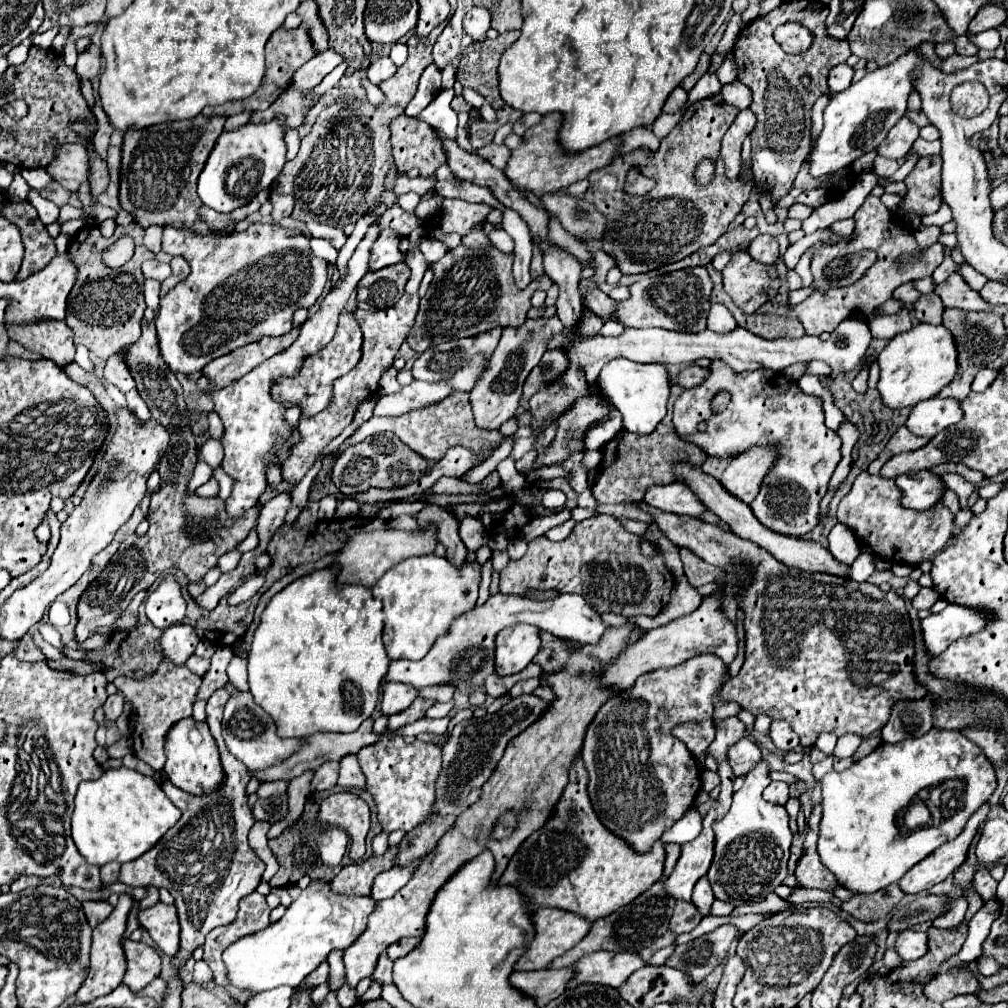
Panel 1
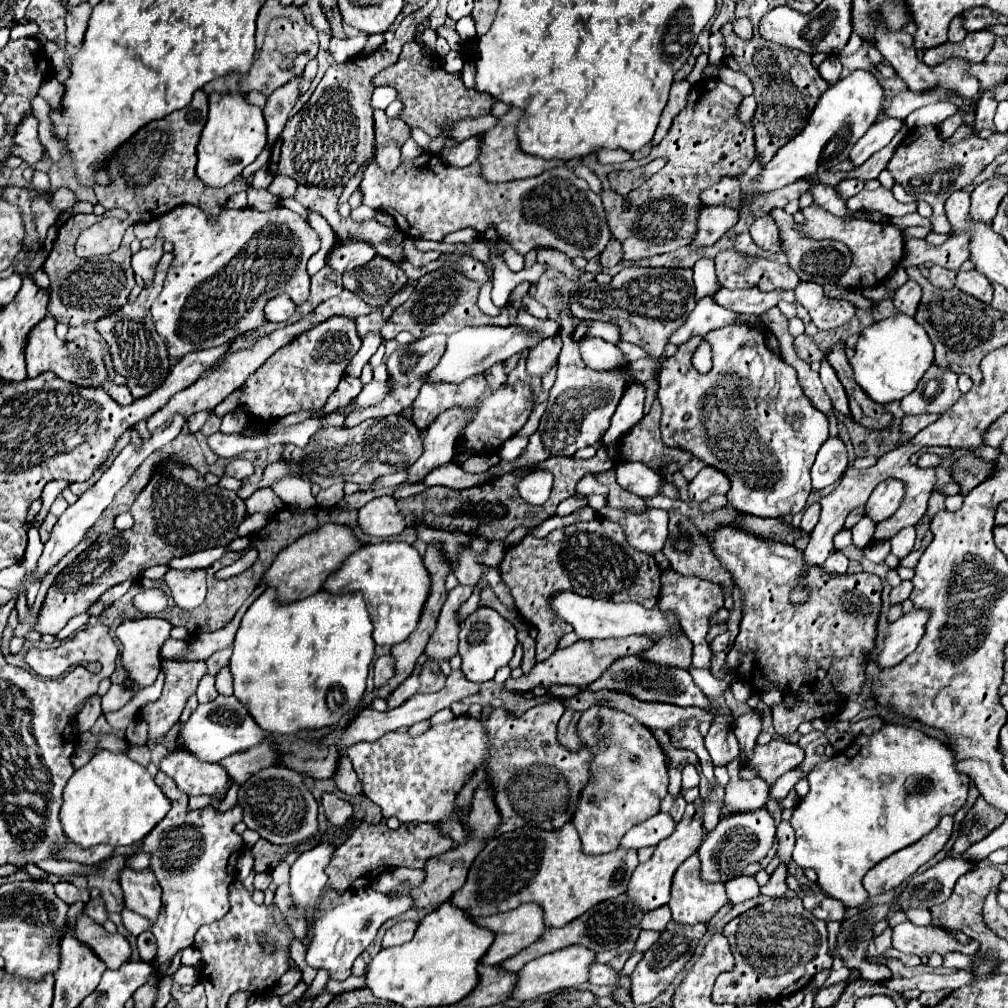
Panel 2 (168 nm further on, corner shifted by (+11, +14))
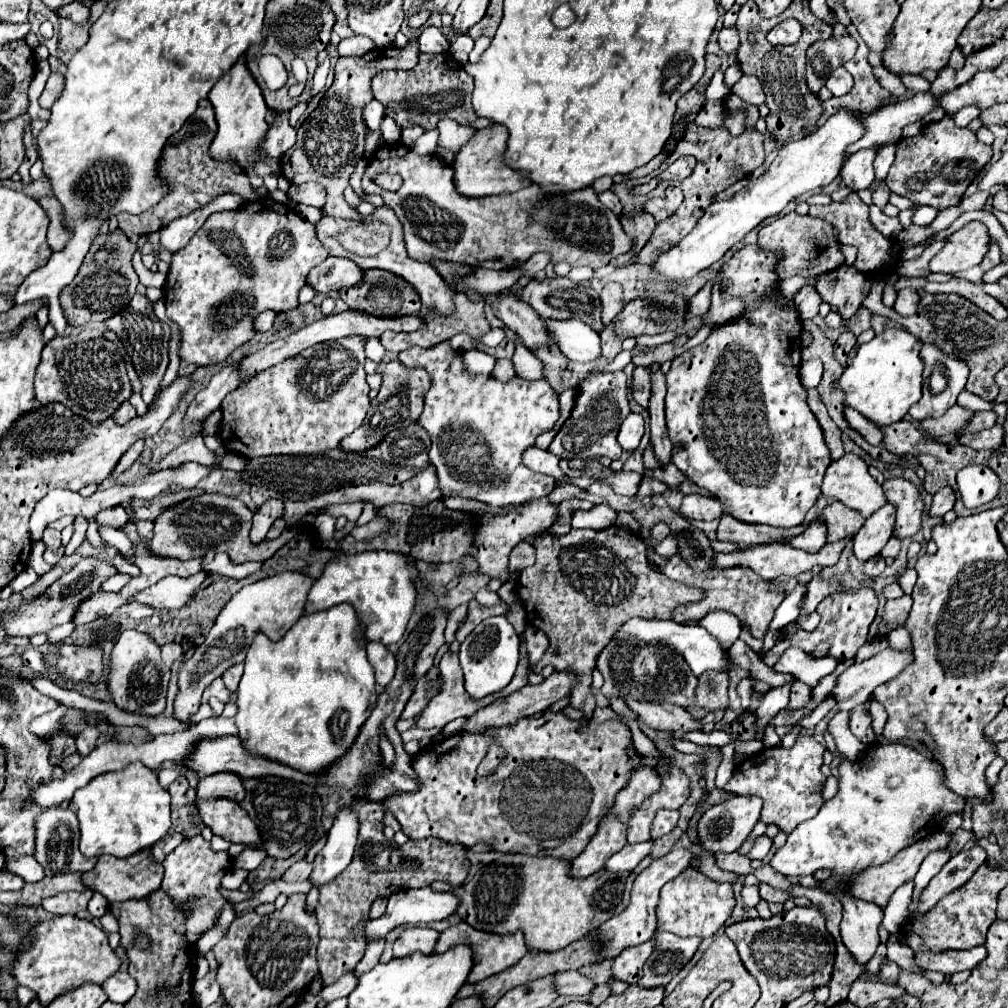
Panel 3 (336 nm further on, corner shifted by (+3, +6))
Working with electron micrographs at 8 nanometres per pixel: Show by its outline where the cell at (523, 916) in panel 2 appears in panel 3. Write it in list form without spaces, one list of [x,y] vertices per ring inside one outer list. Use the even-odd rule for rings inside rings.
[[[461,922],[461,924],[451,926],[451,928],[447,928],[445,932],[441,932],[439,942],[435,944],[433,954],[447,952],[451,946],[457,946],[457,944],[467,944],[467,946],[471,946],[471,950],[473,950],[473,970],[471,970],[471,974],[467,976],[467,982],[465,982],[465,984],[475,984],[475,982],[479,982],[479,980],[485,980],[485,978],[493,976],[493,974],[499,974],[499,972],[507,970],[509,966],[517,964],[517,962],[527,954],[527,948],[525,948],[525,942],[523,942],[523,934],[521,934],[521,932],[509,934],[509,936],[493,936],[493,934],[479,932],[479,930],[471,928],[467,922]]]

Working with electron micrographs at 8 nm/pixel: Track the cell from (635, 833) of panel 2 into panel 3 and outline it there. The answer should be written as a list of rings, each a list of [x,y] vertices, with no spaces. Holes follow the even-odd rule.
[[[641,842],[641,844],[633,844],[633,846],[625,846],[619,852],[615,852],[603,866],[605,872],[631,872],[651,850],[653,842]]]

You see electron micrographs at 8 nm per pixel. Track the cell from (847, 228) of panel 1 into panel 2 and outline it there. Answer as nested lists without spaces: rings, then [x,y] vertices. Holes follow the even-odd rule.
[[[877,188],[873,192],[869,190],[861,190],[859,194],[855,194],[853,198],[847,200],[847,210],[851,214],[859,212],[859,210],[875,210],[875,212],[881,212],[889,218],[893,216],[907,216],[907,214],[913,214],[917,210],[917,202],[911,202],[911,204],[901,204],[895,200],[895,196],[891,194],[891,190],[887,188]]]

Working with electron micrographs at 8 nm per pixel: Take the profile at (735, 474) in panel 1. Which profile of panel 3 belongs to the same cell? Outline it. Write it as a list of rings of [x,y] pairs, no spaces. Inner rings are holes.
[[[689,494],[683,498],[677,514],[689,520],[715,520],[721,516],[721,502],[711,496],[701,496],[701,494]]]

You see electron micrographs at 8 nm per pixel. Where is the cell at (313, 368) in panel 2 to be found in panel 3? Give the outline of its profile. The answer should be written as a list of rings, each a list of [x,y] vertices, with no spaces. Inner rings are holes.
[[[361,336],[315,344],[229,392],[223,400],[219,438],[227,452],[259,458],[269,454],[323,454],[359,428],[369,410]]]

